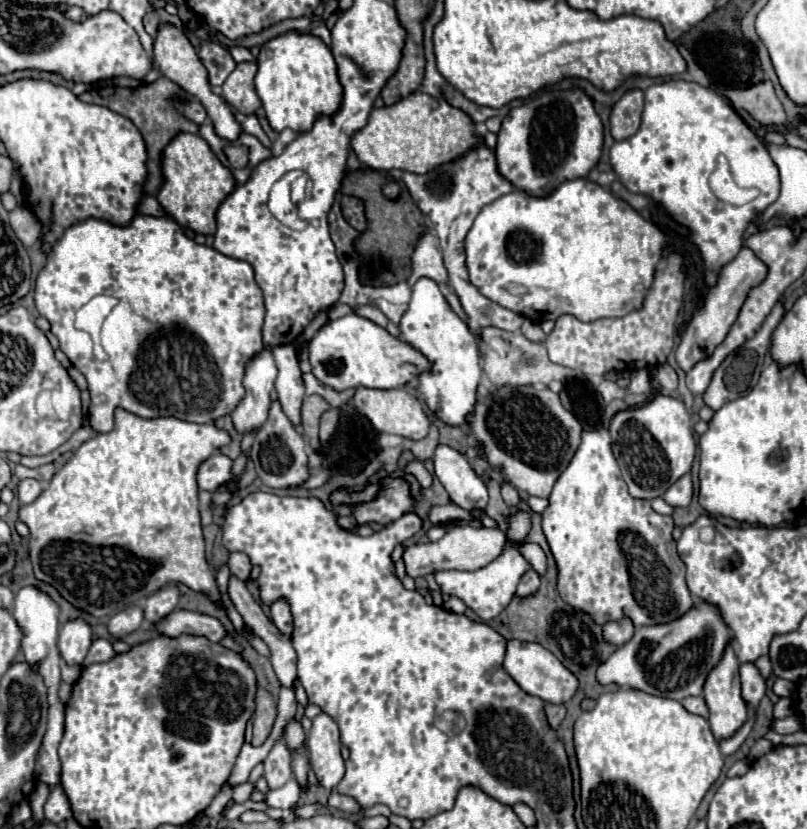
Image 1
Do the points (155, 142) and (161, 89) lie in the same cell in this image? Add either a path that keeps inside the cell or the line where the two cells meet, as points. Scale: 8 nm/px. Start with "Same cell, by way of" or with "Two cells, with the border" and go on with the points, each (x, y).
Same cell, by way of (150, 126)

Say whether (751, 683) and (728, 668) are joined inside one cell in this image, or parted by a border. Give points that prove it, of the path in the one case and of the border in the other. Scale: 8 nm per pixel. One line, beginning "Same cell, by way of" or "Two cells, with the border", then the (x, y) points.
Two cells, with the border (741, 665), (739, 669), (739, 675), (741, 680), (742, 700), (746, 702), (746, 706), (749, 708), (749, 711), (751, 713)

